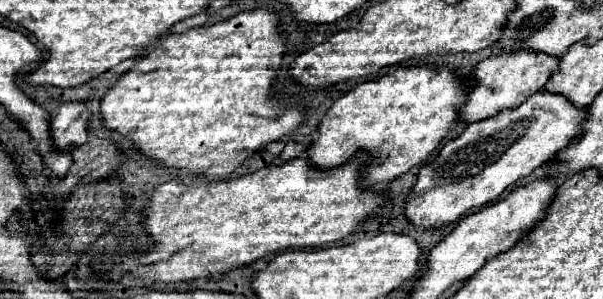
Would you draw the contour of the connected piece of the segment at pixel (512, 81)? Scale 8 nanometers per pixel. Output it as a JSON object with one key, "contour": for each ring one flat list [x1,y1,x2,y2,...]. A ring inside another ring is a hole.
{"contour":[[537,51,499,53,489,59,483,59,473,71,473,77,475,77,473,91,465,107,461,109,461,117,467,123,475,123,499,113,501,109,511,109,521,105,533,93,541,91,541,87,545,87,545,83,551,79,551,73,555,73,557,69,559,69,559,57,555,59,555,55,545,55]]}

